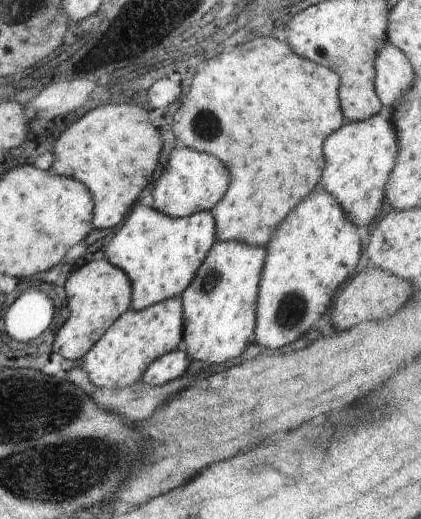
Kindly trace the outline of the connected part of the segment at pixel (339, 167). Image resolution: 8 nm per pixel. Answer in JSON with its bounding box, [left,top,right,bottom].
[319,113,398,231]

